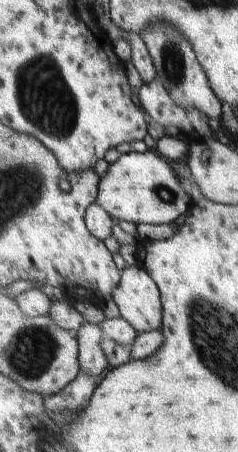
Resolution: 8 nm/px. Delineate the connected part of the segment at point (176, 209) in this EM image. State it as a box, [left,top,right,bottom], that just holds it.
[96,150,192,224]

